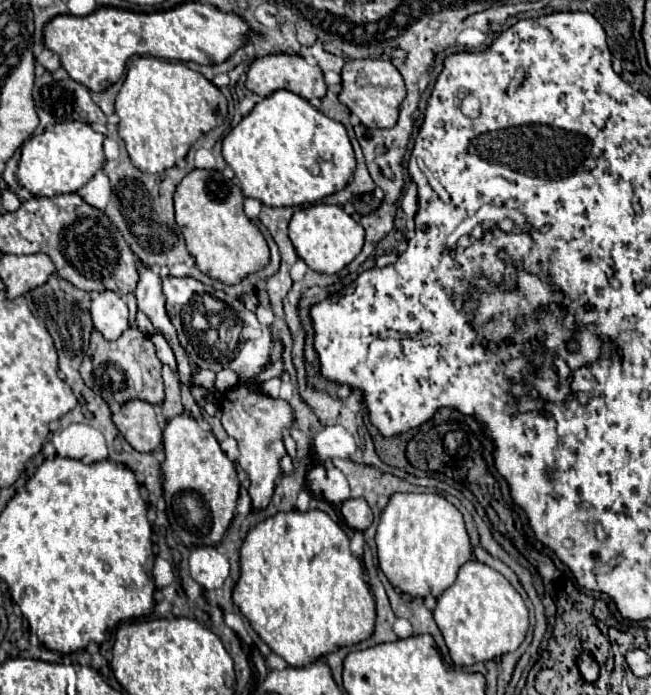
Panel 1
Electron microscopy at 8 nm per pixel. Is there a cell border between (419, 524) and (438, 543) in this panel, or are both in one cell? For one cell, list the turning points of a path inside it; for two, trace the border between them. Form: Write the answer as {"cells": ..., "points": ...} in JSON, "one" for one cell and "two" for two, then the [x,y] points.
{"cells":"one","points":[[430,531]]}

